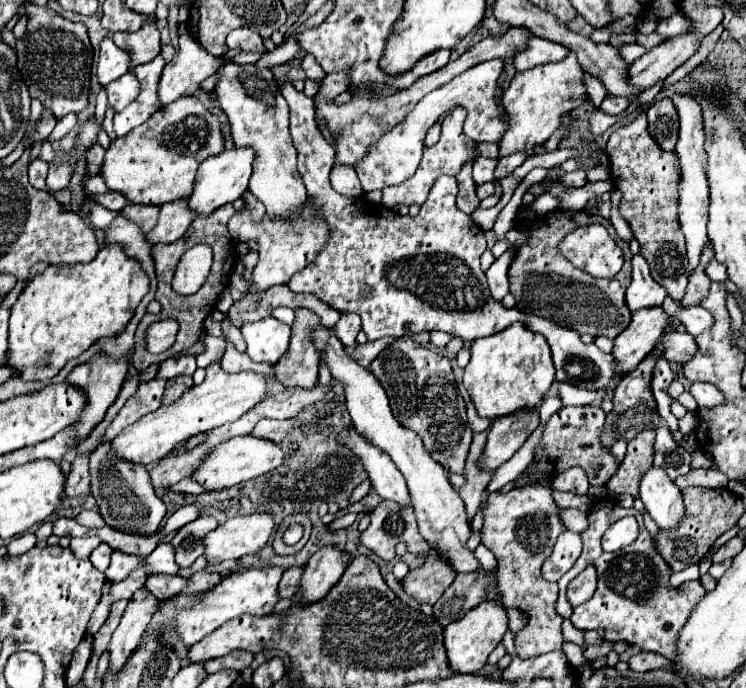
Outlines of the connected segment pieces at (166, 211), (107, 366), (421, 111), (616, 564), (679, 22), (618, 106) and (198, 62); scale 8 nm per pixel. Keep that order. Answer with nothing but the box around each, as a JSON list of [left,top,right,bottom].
[[146,199,196,245],[68,353,126,443],[354,59,508,193],[562,501,706,659],[656,13,692,37],[600,95,630,115],[158,33,263,105]]

